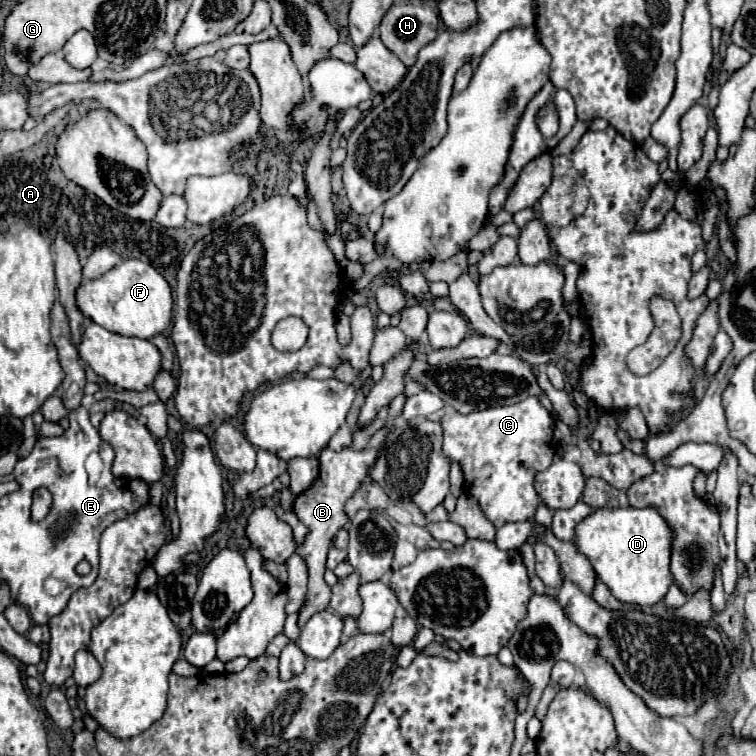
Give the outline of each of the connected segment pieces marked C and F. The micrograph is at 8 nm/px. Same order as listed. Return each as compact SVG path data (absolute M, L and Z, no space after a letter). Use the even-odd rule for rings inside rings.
M527 397L515 405L497 405L485 411L473 411L463 415L459 411L445 413L439 421L443 427L443 455L461 465L465 477L467 495L471 495L487 519L495 527L503 527L509 521L527 521L533 519L539 503L535 491L535 475L547 469L555 459L555 441L553 441L553 417L539 403L537 397Z
M127 259L103 273L99 279L83 281L75 291L79 311L93 323L111 333L151 339L167 329L171 323L171 289L169 283L151 265L139 259Z

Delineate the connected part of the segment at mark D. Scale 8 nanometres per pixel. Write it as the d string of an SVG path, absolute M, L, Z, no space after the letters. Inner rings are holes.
M651 507L597 509L575 527L575 545L577 551L591 561L599 581L603 581L621 603L639 607L655 605L673 583L669 573L671 529Z

